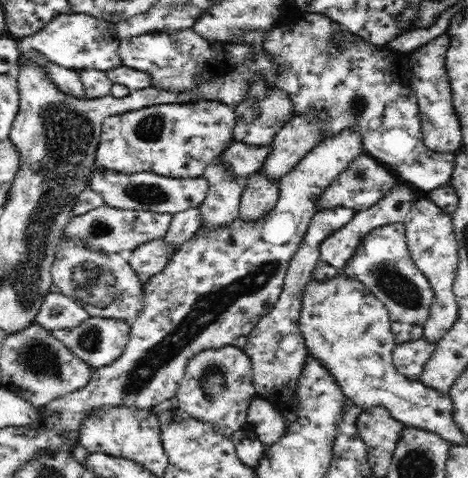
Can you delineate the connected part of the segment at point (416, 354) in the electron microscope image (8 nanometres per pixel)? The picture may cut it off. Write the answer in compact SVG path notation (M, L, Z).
M422 336L419 339L397 343L393 351L393 363L397 371L408 379L419 380L425 364L436 351L437 343Z

